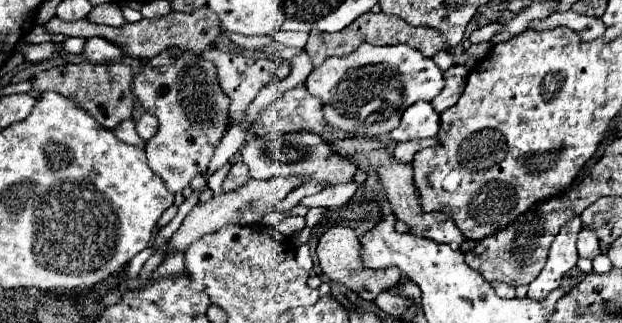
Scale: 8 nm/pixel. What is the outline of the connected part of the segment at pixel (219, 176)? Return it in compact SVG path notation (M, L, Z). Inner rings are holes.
M225 163L225 165L223 165L223 169L215 171L215 173L209 177L207 185L209 185L209 189L213 191L213 195L219 195L219 193L221 193L221 183L223 183L223 179L227 177L227 173L229 173L229 167L231 167L231 163Z

